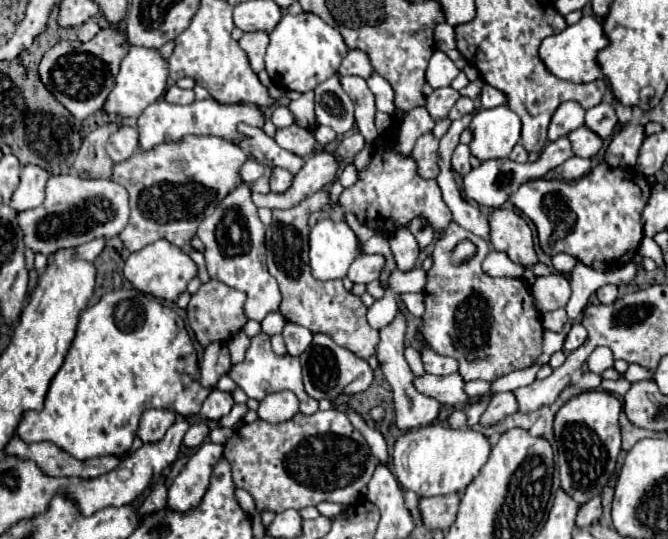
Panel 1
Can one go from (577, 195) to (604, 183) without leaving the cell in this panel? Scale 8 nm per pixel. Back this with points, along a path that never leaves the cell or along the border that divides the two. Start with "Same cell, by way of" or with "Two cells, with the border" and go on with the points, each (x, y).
Same cell, by way of (591, 190)

